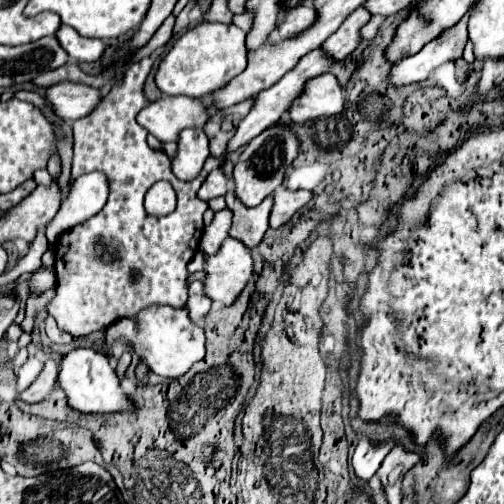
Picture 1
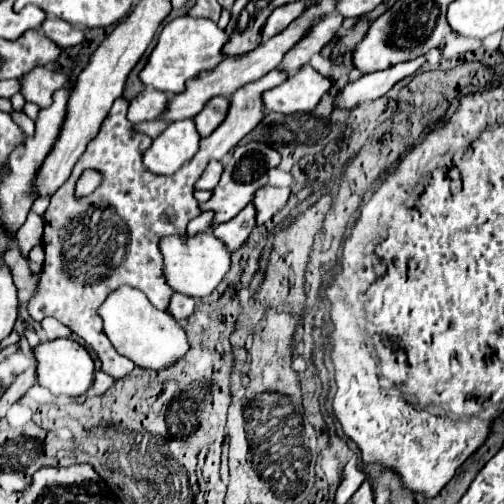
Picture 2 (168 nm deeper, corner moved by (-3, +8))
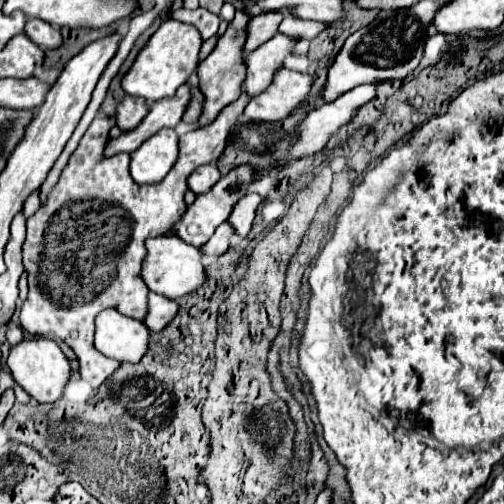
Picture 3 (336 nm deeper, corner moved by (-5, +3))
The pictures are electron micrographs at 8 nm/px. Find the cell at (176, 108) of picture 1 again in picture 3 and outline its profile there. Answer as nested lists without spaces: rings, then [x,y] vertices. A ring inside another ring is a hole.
[[[124,97],[124,101],[118,105],[116,109],[116,119],[118,119],[118,127],[122,131],[130,131],[134,127],[140,125],[140,121],[146,117],[148,113],[148,103],[142,97]]]

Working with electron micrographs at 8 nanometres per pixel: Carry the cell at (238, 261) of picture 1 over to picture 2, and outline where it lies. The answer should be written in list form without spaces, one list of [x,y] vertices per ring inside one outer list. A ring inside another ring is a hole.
[[[198,232],[196,236],[164,236],[160,240],[160,254],[164,258],[164,280],[166,284],[180,294],[202,298],[216,290],[216,286],[222,282],[224,274],[230,268],[230,252],[220,244],[220,240],[214,240],[210,232]]]

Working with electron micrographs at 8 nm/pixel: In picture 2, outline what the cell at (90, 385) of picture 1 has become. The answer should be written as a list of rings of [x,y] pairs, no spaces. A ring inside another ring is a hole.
[[[56,338],[40,342],[36,348],[32,348],[34,360],[36,360],[36,382],[44,388],[48,388],[54,396],[80,396],[84,394],[94,376],[94,360],[90,358],[88,350],[80,346],[78,342],[70,338]]]

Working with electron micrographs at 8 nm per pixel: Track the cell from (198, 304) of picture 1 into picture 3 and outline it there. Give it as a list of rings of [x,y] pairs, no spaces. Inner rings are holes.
[[[158,293],[148,295],[148,317],[144,323],[150,331],[160,333],[174,317],[178,315],[178,301],[170,301],[168,297],[162,297]]]

